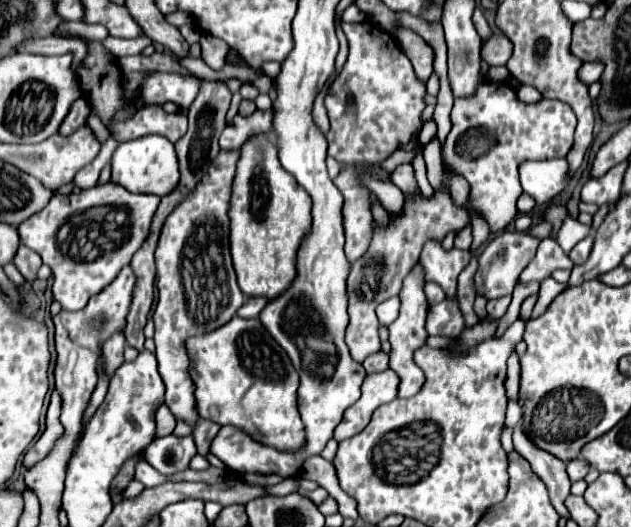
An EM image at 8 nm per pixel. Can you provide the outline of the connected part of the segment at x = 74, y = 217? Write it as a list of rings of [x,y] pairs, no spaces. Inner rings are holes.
[[[109,137],[103,143],[103,147],[101,147],[99,155],[95,157],[95,161],[89,163],[87,167],[83,167],[77,173],[73,185],[81,187],[83,189],[81,193],[69,193],[69,195],[53,193],[53,197],[51,197],[51,201],[47,203],[45,209],[41,209],[39,213],[35,213],[33,217],[29,217],[25,223],[21,223],[17,227],[21,243],[27,245],[29,249],[37,251],[41,255],[43,263],[47,263],[53,269],[53,277],[55,277],[53,297],[67,311],[83,309],[91,295],[105,289],[117,277],[117,273],[125,265],[129,265],[133,253],[147,239],[153,213],[155,213],[155,209],[159,205],[157,195],[131,193],[131,191],[123,189],[121,185],[115,185],[113,181],[109,181],[105,185],[95,185],[97,179],[99,179],[101,169],[109,163],[111,153],[117,149],[117,145],[119,143],[115,141],[115,137]],[[95,207],[125,209],[127,221],[121,227],[123,231],[121,233],[109,233],[107,229],[97,225],[97,221],[89,215],[89,211],[95,209]]]

